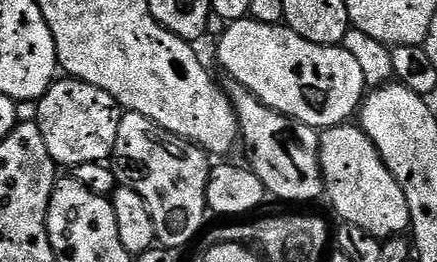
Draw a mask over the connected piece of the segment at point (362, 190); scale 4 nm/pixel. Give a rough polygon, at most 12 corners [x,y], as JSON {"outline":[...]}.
{"outline":[[356,124],[321,133],[327,201],[388,239],[407,199]]}

